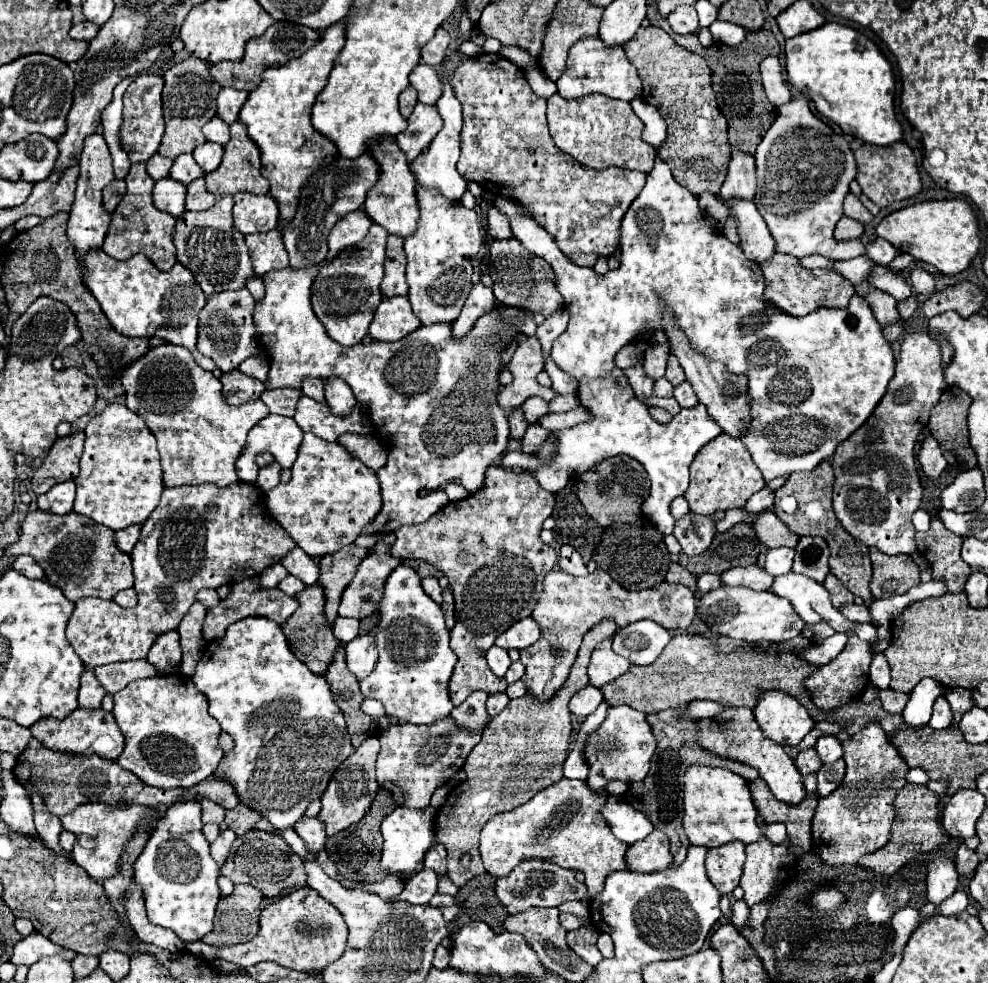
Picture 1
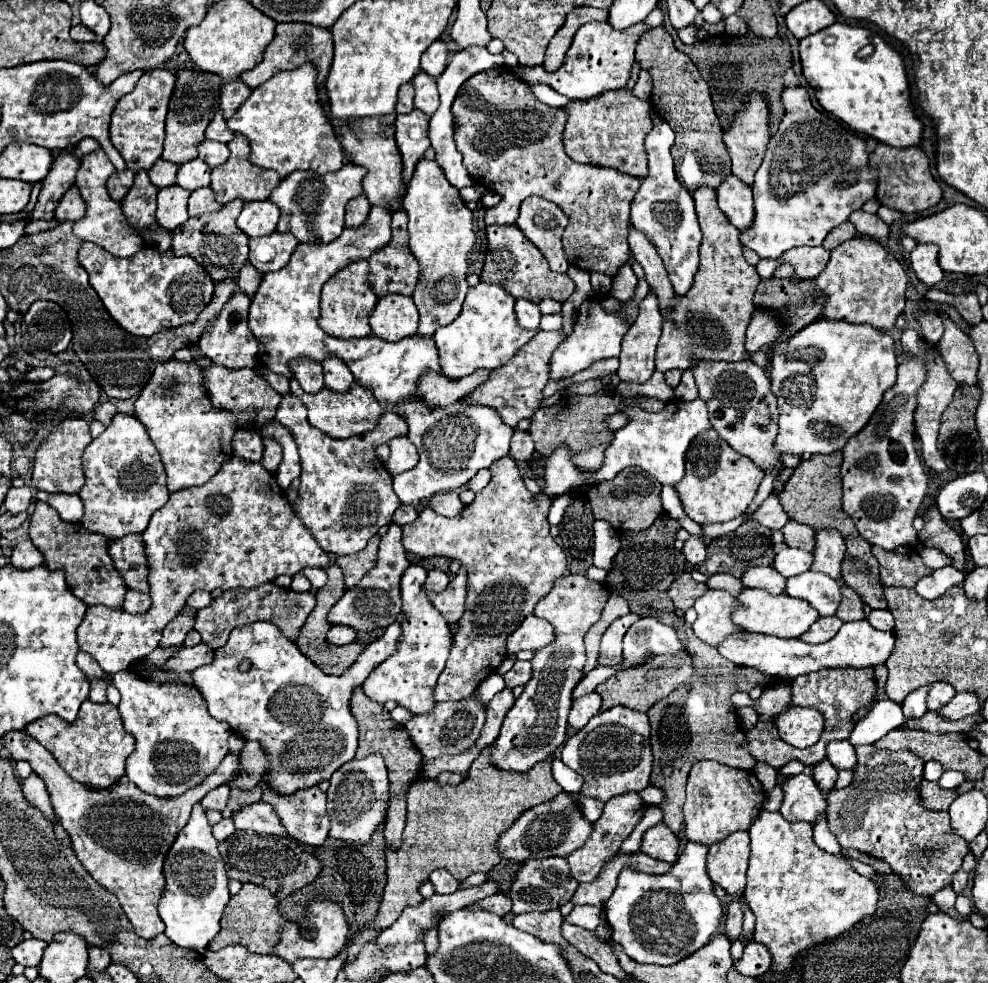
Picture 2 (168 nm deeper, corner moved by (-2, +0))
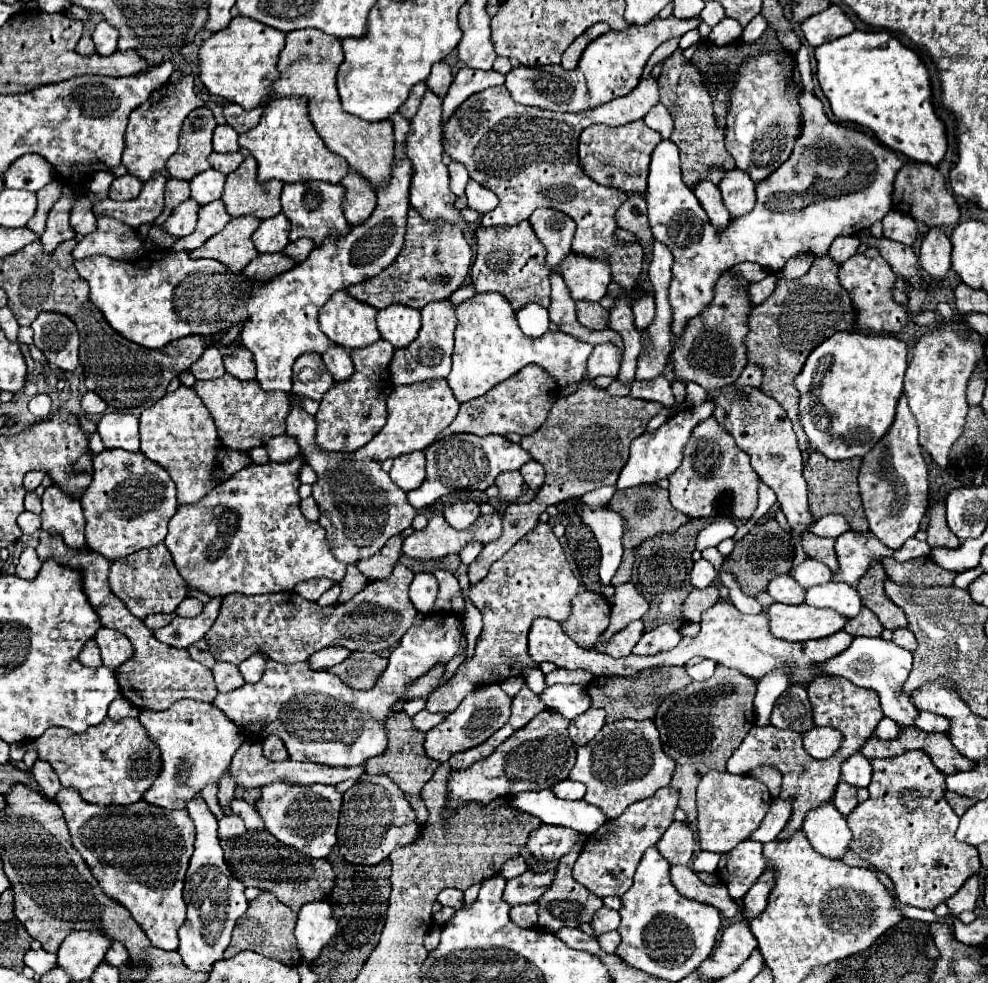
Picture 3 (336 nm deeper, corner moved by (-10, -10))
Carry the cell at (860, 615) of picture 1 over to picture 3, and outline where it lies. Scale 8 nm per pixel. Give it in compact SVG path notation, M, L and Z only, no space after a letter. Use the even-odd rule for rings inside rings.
M907 628L895 630L895 632L893 632L893 642L899 644L901 648L909 650L909 652L913 652L913 650L917 648L917 640L915 640L915 636L911 634L911 630L907 630Z

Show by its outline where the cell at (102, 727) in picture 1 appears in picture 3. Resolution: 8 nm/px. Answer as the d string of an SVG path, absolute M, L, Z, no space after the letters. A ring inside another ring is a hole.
M105 718L83 734L51 728L35 740L35 744L39 758L45 758L53 766L61 786L75 788L85 802L97 806L127 806L139 802L161 770L159 746L147 738L147 730L143 730L143 724L137 718L125 718L119 722Z

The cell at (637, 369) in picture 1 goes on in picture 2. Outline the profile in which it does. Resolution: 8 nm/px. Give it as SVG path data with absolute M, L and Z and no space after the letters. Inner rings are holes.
M647 294L641 302L639 316L623 336L621 344L621 366L617 376L621 382L637 382L643 384L655 372L655 348L661 336L663 316L657 308L655 294Z

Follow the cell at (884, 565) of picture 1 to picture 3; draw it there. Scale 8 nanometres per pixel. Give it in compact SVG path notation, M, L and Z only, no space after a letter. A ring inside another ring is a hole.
M885 558L883 562L887 578L891 578L897 584L911 584L911 586L935 586L945 584L951 586L957 572L943 570L937 566L931 558L915 558L907 562L897 562L893 558Z

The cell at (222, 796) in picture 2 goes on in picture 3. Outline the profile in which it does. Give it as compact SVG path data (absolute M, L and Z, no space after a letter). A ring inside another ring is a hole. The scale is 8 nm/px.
M229 770L227 774L223 774L223 778L219 778L219 790L217 790L217 798L221 806L229 806L229 802L233 800L233 792L235 792L235 780L231 778Z

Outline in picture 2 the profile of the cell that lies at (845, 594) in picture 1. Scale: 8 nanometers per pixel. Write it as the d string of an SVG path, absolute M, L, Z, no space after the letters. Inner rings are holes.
M843 584L843 600L837 608L837 618L841 618L843 622L853 622L853 620L863 620L865 618L863 600L847 584Z

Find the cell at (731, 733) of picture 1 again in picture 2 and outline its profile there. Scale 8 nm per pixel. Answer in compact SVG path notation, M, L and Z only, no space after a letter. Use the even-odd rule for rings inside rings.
M777 770L779 786L783 788L783 804L779 808L781 816L791 822L807 820L815 824L819 814L825 814L827 802L825 794L817 788L813 778L809 774L795 774L795 776L783 776Z

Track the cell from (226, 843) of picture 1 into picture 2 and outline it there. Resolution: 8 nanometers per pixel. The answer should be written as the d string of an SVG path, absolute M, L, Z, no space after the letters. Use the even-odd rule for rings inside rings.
M223 818L219 824L213 826L213 836L217 838L217 842L227 840L233 832L235 832L235 826L233 826L233 820L231 818Z

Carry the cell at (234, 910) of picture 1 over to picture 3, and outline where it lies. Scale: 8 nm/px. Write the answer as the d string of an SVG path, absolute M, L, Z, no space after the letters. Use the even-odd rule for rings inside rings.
M271 892L259 894L255 900L249 902L249 910L235 924L231 944L225 950L225 958L229 960L243 950L253 950L253 952L263 954L267 958L275 958L287 966L297 966L301 962L301 956L299 956L297 940L293 934L295 922L297 922L297 914L293 910L289 910L285 904L281 904Z

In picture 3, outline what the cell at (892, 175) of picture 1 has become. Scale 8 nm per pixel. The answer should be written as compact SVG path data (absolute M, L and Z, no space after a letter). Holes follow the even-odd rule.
M907 164L895 180L893 208L909 214L911 218L925 222L927 226L951 226L959 222L959 206L953 194L945 188L945 178L931 164Z

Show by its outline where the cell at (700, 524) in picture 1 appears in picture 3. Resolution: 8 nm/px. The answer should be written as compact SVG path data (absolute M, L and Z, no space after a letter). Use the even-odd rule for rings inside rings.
M707 560L695 562L693 572L691 572L691 584L695 588L707 588L715 578L717 578L717 572L715 572L715 568Z

